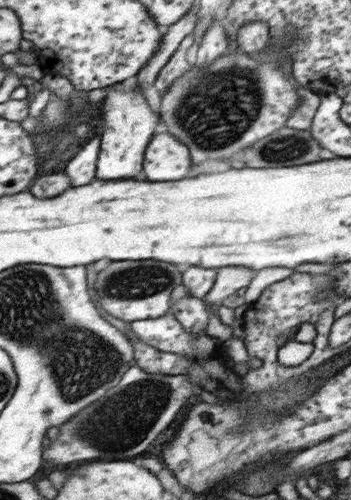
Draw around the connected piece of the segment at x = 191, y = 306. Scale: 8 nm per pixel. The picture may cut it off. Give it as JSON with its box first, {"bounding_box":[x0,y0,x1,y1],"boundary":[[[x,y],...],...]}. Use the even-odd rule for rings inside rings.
{"bounding_box":[172,294,210,335],"boundary":[[[189,294],[174,302],[172,311],[186,326],[188,332],[204,335],[203,331],[210,325],[210,313],[206,305],[204,299]]]}

